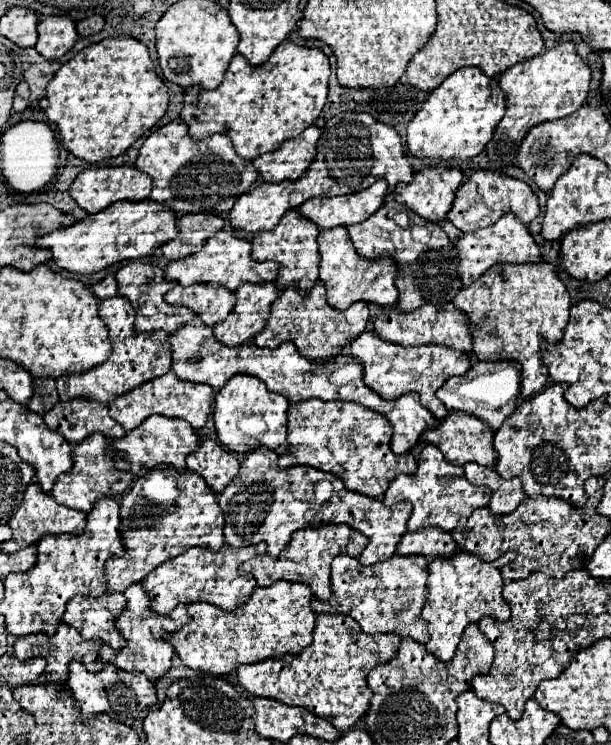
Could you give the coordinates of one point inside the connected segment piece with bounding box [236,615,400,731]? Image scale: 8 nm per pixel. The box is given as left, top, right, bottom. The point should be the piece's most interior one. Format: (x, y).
(328, 678)

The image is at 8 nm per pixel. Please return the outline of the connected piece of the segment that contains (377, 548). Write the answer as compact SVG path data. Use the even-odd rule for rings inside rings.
M260 447L246 455L240 473L228 483L228 487L218 495L218 503L224 511L226 545L248 547L260 541L268 543L268 555L278 557L280 551L290 543L290 537L298 529L306 529L320 523L346 523L368 537L368 547L358 557L362 565L374 565L394 555L400 535L406 533L406 521L412 513L408 501L400 501L392 507L384 505L380 499L370 499L358 491L348 491L344 481L312 467L278 467L276 451ZM328 481L332 493L328 499L316 499L318 487Z

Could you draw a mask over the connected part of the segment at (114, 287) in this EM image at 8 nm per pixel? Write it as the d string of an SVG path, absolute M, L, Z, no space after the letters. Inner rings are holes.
M108 273L102 281L98 281L96 285L92 285L92 293L94 293L98 299L114 297L114 295L118 293L118 283L116 283L114 273Z

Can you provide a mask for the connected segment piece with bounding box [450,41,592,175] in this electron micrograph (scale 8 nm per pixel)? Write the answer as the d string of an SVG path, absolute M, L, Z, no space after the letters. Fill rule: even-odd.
M574 41L558 43L556 47L548 49L542 55L536 55L532 59L526 59L524 63L516 63L508 67L500 75L500 87L508 99L506 115L498 123L494 137L490 139L490 143L480 155L472 159L464 159L464 161L462 159L450 159L450 161L454 161L454 165L460 167L464 175L474 173L476 169L502 171L506 165L516 161L516 151L532 125L572 115L580 105L586 103L590 79L592 79L592 71L582 61L582 57L576 53Z

